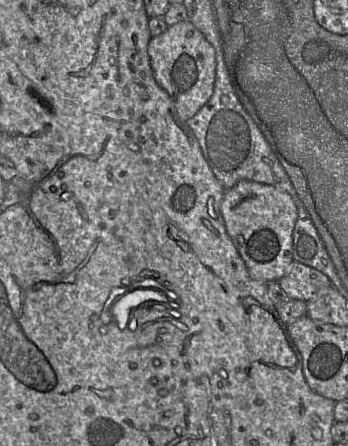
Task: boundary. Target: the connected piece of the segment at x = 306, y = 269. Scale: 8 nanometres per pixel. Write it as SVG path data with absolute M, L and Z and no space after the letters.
M295 261L278 282L288 300L305 302L320 297L332 286L330 279L321 271Z

